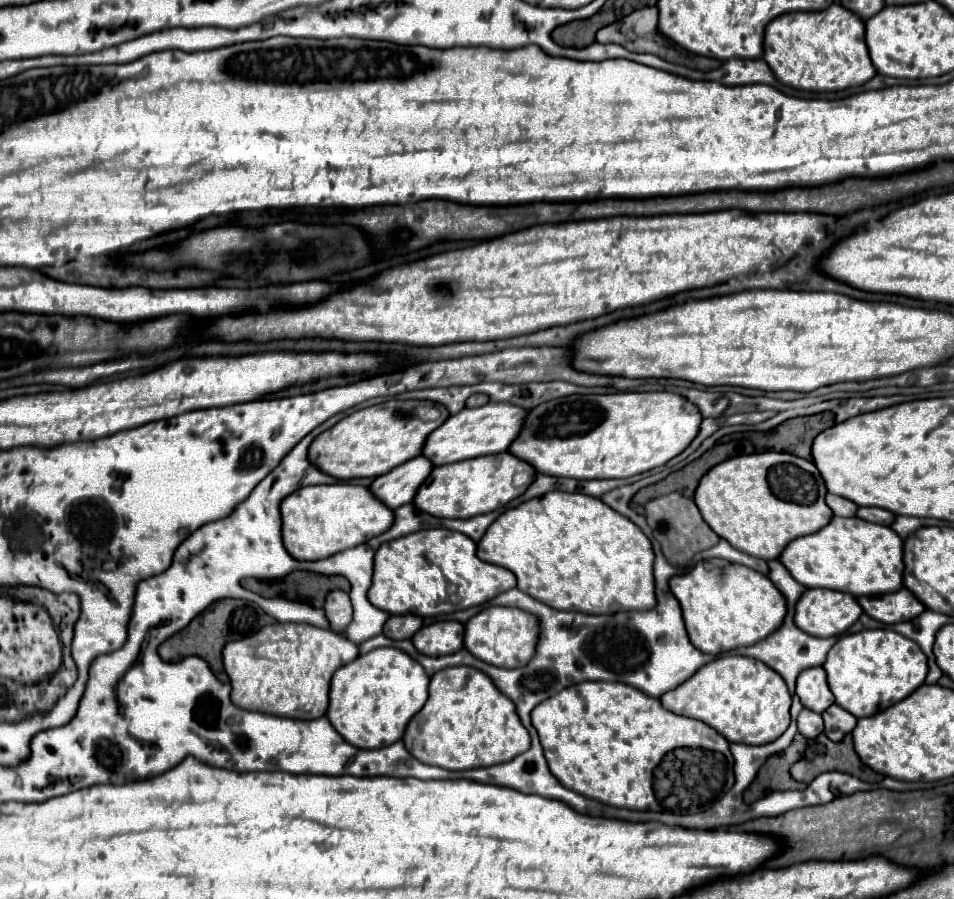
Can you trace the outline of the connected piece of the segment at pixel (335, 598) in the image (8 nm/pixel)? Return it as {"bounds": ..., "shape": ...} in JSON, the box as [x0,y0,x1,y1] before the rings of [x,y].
{"bounds":[323,591,353,633],"shape":[[[331,591],[327,597],[329,597],[329,603],[325,599],[325,605],[323,605],[325,617],[327,617],[333,631],[343,633],[351,621],[351,615],[353,615],[349,595],[345,591]]]}

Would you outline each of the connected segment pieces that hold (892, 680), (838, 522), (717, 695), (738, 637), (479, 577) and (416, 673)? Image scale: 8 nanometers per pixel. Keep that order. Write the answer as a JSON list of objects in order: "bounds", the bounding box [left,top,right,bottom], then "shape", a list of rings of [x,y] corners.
[{"bounds":[823,629,927,717],"shape":[[[867,629],[853,635],[841,635],[827,653],[823,665],[835,703],[855,717],[875,715],[923,685],[927,677],[927,657],[921,647],[889,629]]]},{"bounds":[779,516,903,595],"shape":[[[834,516],[833,521],[811,535],[791,541],[779,561],[803,587],[827,587],[861,595],[883,595],[903,587],[903,541],[891,527],[863,521],[859,517]]]},{"bounds":[659,655,791,745],"shape":[[[729,655],[703,665],[691,679],[659,697],[667,711],[701,719],[717,729],[729,743],[763,745],[775,741],[789,727],[791,695],[785,681],[763,661],[743,655]]]},{"bounds":[669,559,787,655],"shape":[[[725,559],[699,561],[689,573],[671,577],[669,587],[683,609],[683,619],[687,619],[691,643],[709,655],[761,641],[781,625],[787,613],[785,597],[769,577]]]},{"bounds":[367,529,515,617],"shape":[[[423,529],[377,549],[373,585],[367,597],[377,609],[391,615],[435,617],[481,605],[497,593],[513,589],[515,583],[509,569],[481,561],[475,555],[475,543],[467,535],[449,529]]]},{"bounds":[327,647,429,749],"shape":[[[381,647],[335,671],[329,689],[327,719],[335,731],[357,749],[377,749],[403,737],[409,719],[427,701],[429,677],[423,667],[407,653]]]}]

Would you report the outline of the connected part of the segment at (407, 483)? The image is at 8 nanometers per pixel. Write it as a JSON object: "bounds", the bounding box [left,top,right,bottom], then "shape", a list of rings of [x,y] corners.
{"bounds":[369,455,433,509],"shape":[[[419,455],[391,469],[389,473],[373,479],[369,491],[375,493],[375,497],[389,509],[397,509],[405,505],[405,501],[413,501],[417,487],[427,479],[431,469],[433,469],[431,461]]]}

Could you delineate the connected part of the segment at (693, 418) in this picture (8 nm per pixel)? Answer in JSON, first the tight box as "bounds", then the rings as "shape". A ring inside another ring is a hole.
{"bounds":[509,393,701,479],"shape":[[[609,393],[569,395],[529,409],[509,453],[527,461],[537,473],[573,479],[617,479],[645,473],[679,455],[697,435],[701,413],[693,403],[675,393]]]}

